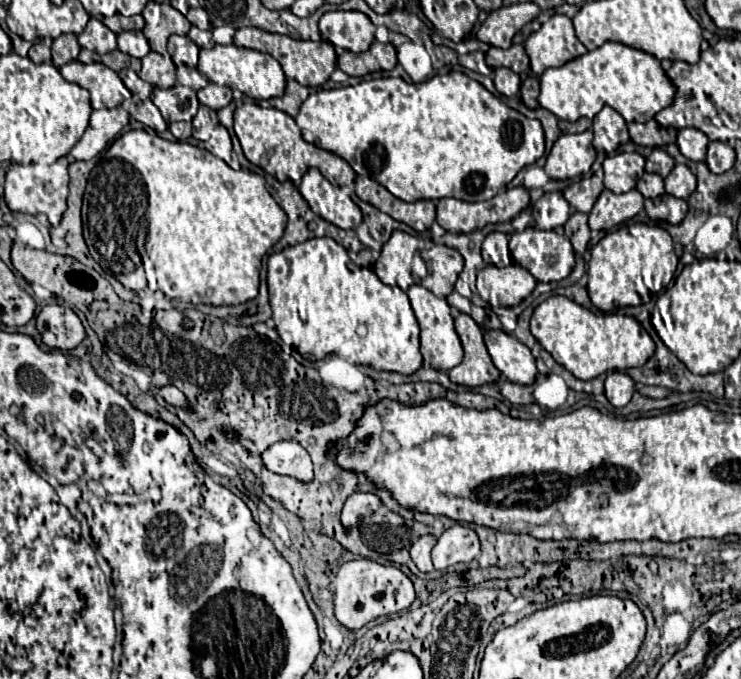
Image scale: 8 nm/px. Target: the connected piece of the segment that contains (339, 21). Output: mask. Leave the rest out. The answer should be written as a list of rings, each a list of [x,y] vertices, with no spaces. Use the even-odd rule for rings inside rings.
[[[325,12],[319,20],[323,40],[349,52],[367,52],[375,40],[375,26],[363,12]]]

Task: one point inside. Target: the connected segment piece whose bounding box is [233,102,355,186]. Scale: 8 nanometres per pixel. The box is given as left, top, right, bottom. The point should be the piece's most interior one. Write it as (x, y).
(270, 138)

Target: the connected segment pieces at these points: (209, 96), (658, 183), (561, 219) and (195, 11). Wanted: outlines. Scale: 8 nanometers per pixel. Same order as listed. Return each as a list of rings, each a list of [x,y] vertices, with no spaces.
[[[209,82],[203,90],[197,92],[197,98],[201,104],[209,106],[211,110],[221,110],[231,102],[231,90],[227,86],[217,86]]]
[[[643,174],[643,178],[637,182],[637,190],[643,194],[643,198],[657,198],[665,194],[663,190],[663,178],[657,174]]]
[[[545,192],[533,204],[533,218],[539,230],[553,230],[563,226],[571,216],[569,202],[563,198],[561,192]]]
[[[189,8],[189,12],[185,14],[186,18],[192,25],[201,28],[201,30],[211,30],[212,25],[210,22],[209,14],[203,8]]]

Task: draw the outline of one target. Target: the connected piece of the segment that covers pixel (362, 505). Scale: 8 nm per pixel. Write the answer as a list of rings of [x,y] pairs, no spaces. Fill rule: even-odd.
[[[351,494],[341,510],[341,524],[349,530],[353,528],[361,518],[377,512],[381,508],[381,500],[375,494]]]

